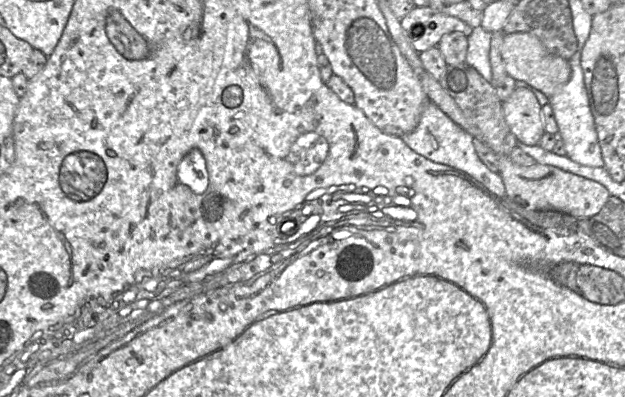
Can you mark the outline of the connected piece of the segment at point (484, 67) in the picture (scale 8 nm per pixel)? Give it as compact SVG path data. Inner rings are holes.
M481 25L473 28L467 36L468 48L465 62L474 67L487 81L492 83L490 65L490 46L492 32L486 31Z

